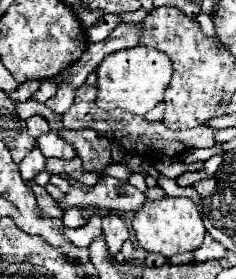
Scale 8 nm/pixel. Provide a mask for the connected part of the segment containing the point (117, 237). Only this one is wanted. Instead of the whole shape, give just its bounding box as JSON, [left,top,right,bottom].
[103,213,129,257]

